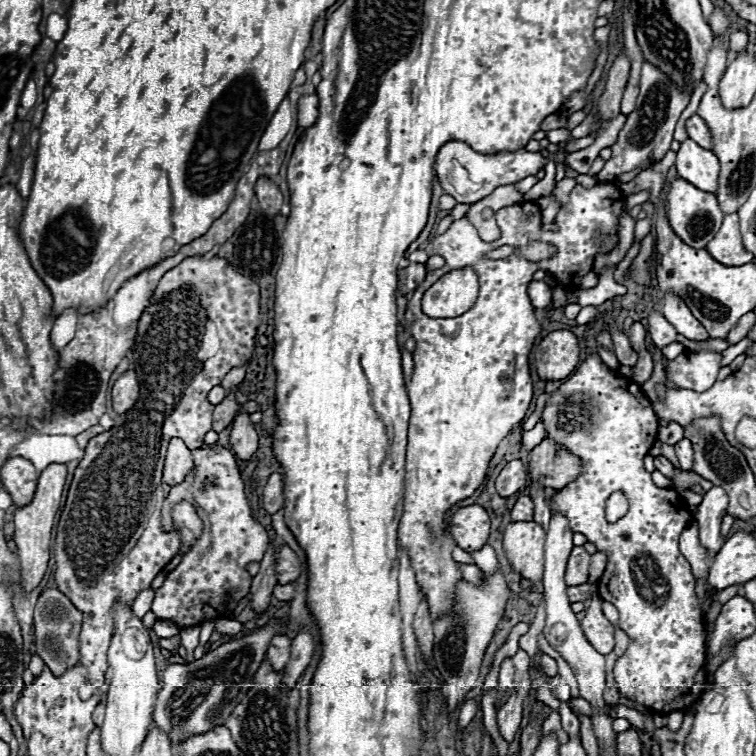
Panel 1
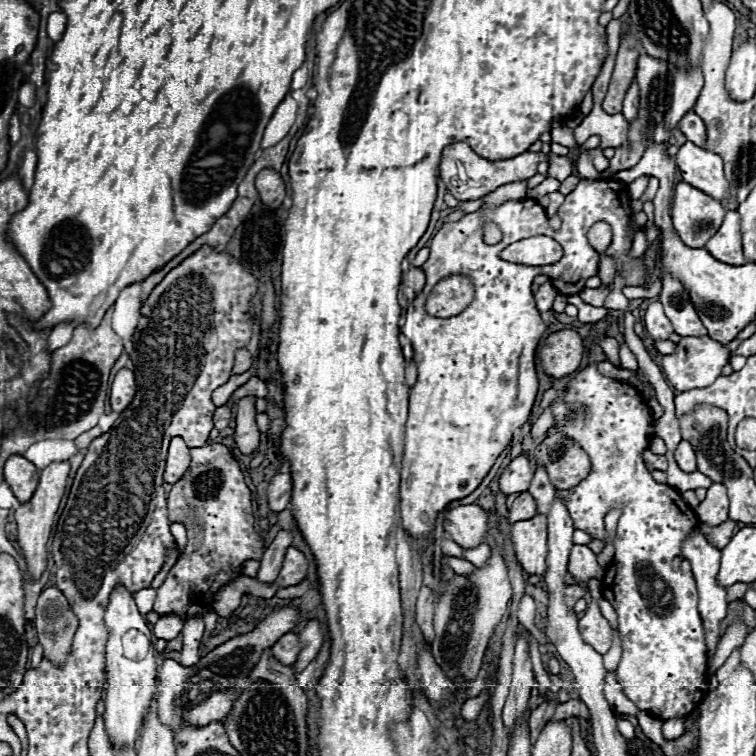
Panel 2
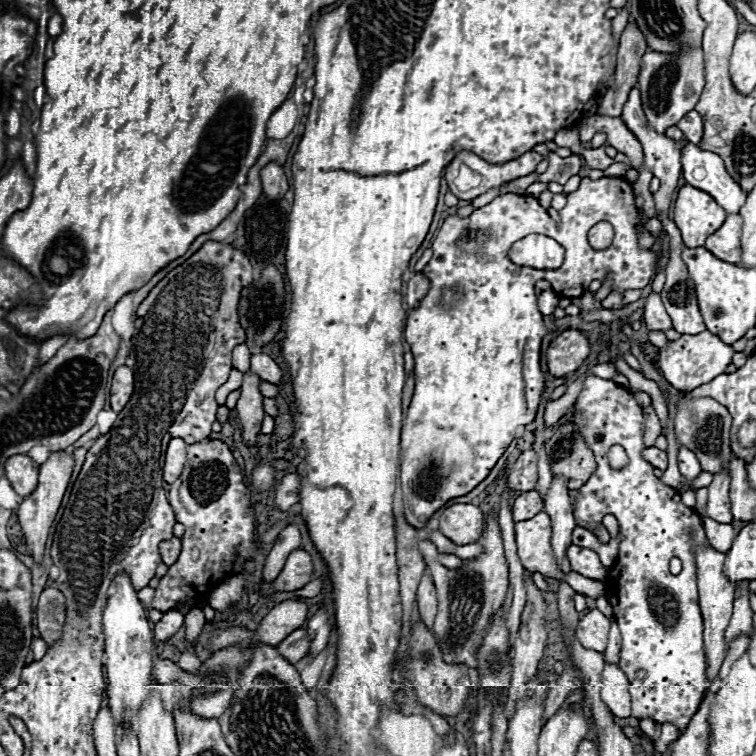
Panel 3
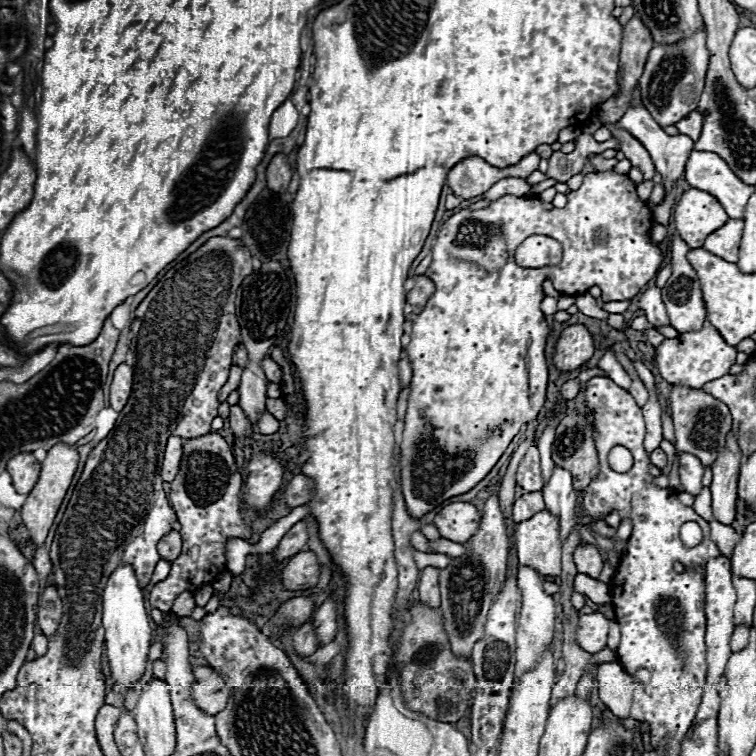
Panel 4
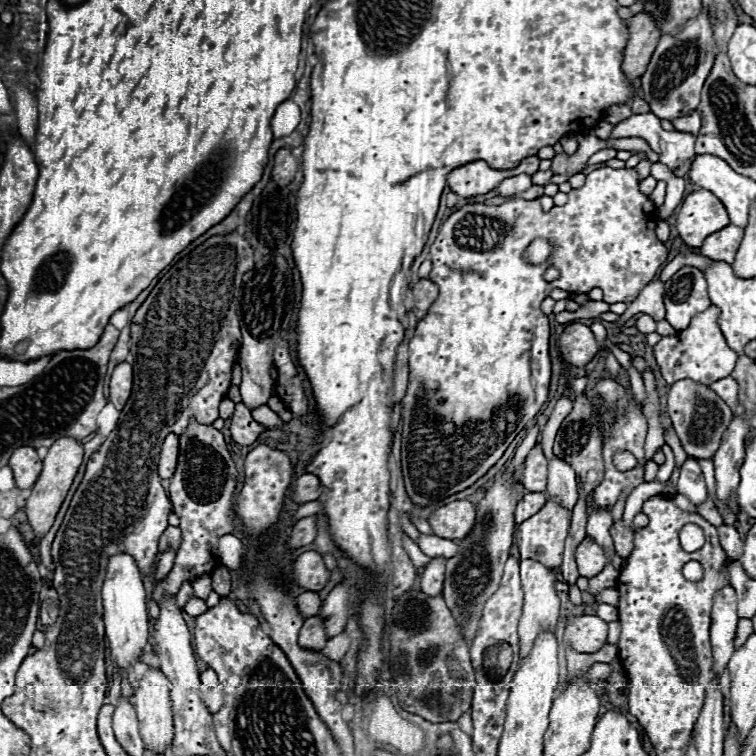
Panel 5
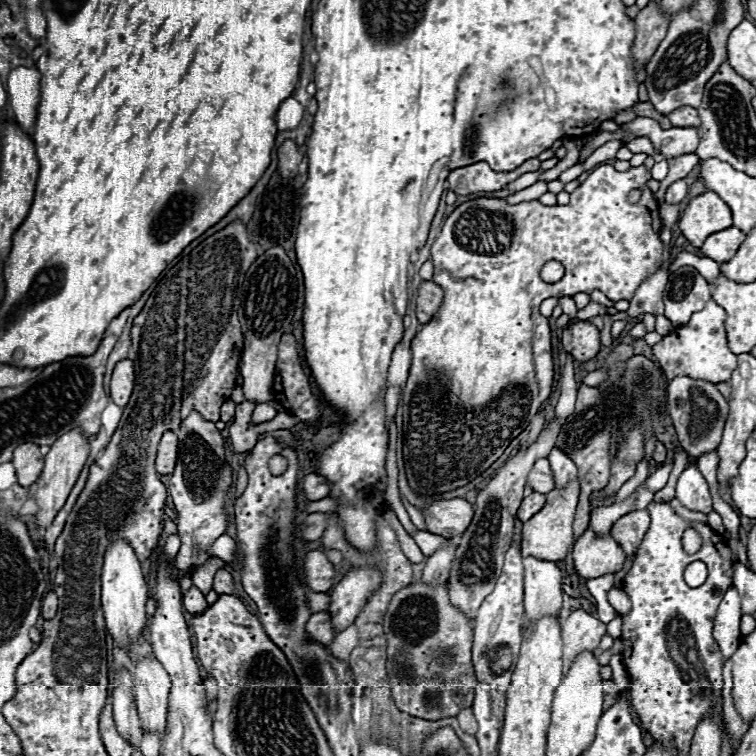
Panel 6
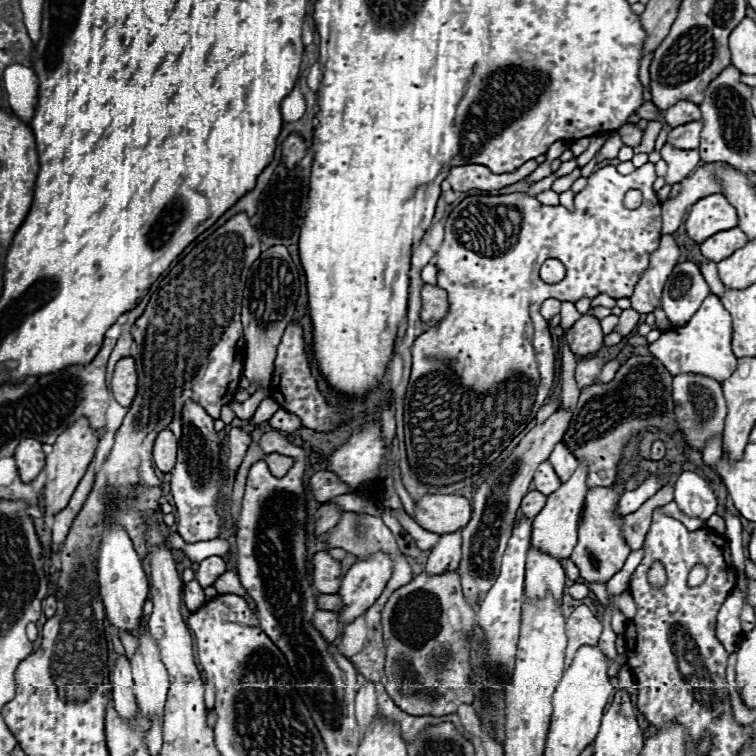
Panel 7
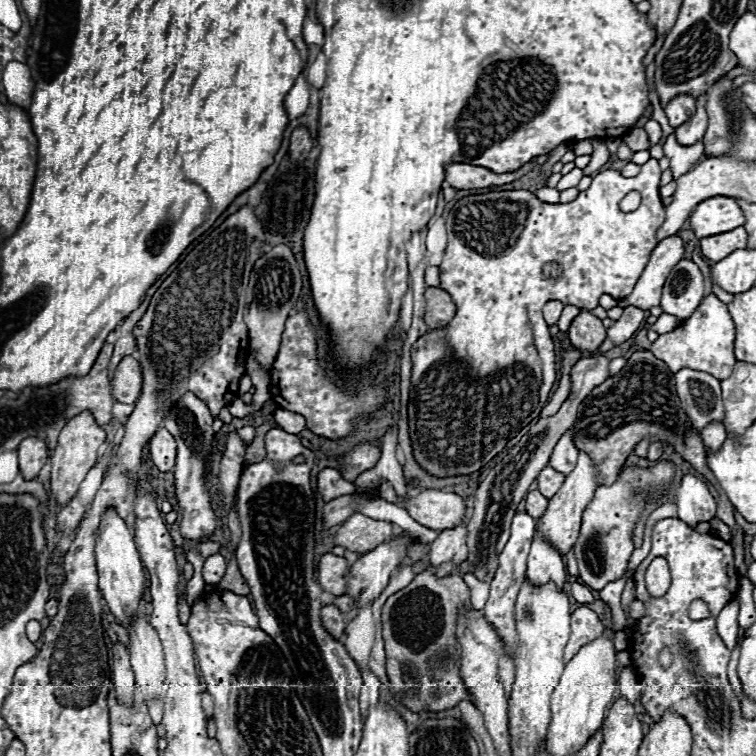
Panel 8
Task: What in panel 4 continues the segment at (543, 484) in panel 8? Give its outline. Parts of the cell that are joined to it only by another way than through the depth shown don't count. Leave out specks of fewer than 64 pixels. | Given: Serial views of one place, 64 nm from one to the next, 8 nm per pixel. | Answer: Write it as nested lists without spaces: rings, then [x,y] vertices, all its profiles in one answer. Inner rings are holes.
[[[532,446],[528,448],[528,452],[524,454],[518,470],[516,470],[516,484],[524,490],[524,492],[534,492],[534,490],[542,490],[542,472],[540,472],[540,454],[538,450]]]

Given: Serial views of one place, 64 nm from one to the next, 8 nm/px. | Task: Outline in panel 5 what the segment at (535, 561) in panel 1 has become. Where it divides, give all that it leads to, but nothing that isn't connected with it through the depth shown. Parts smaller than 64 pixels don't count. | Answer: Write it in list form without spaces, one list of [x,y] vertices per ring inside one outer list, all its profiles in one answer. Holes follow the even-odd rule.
[[[556,502],[546,506],[522,522],[516,530],[516,544],[520,558],[534,558],[550,570],[558,570],[562,564],[564,540],[570,528],[570,514]]]

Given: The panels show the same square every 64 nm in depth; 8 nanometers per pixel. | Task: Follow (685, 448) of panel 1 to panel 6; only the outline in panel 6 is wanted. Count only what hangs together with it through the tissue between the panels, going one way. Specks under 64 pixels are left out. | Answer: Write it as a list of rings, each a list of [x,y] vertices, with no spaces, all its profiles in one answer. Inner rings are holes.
[[[694,464],[686,466],[686,470],[680,474],[678,486],[676,486],[676,498],[690,510],[698,510],[704,514],[712,510],[712,498],[710,498],[708,484]]]

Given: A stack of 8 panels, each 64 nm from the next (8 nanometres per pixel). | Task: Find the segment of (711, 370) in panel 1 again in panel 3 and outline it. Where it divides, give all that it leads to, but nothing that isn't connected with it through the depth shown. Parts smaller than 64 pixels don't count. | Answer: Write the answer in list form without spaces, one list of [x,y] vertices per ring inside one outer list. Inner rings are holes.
[[[704,330],[702,334],[696,336],[682,334],[676,342],[668,342],[668,348],[660,350],[658,368],[662,376],[668,380],[668,384],[672,384],[678,392],[690,392],[720,376],[726,370],[726,366],[732,362],[732,356],[734,356],[732,346],[724,344],[718,336]]]

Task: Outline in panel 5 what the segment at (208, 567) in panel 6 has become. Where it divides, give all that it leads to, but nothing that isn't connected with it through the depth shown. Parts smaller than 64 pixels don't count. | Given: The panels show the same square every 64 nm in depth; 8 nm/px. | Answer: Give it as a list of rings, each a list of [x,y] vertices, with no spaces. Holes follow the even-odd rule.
[[[200,576],[196,582],[192,582],[194,588],[194,596],[200,600],[206,600],[208,594],[212,592],[212,584],[210,584],[210,576]]]

